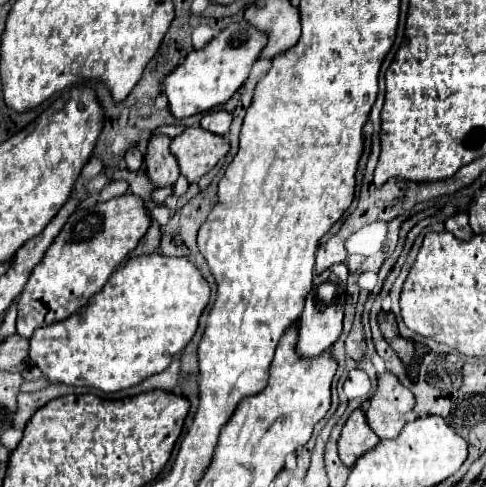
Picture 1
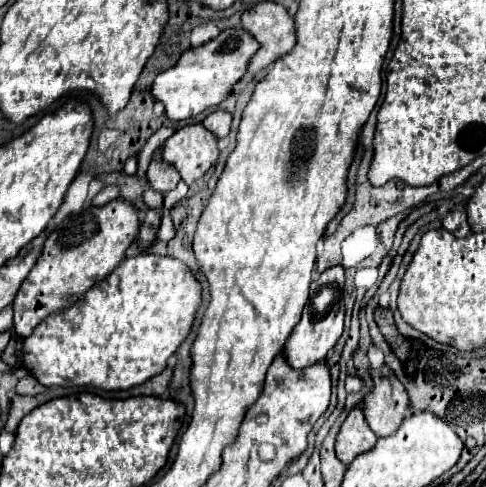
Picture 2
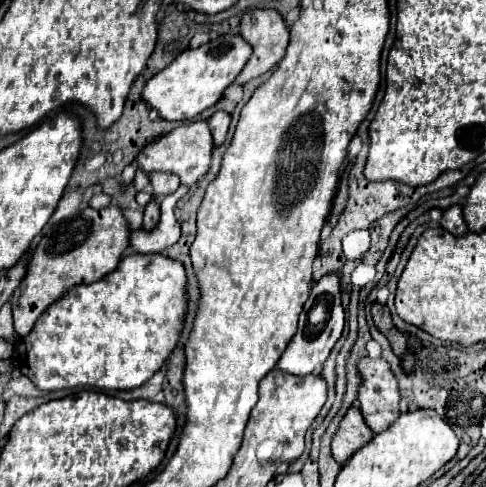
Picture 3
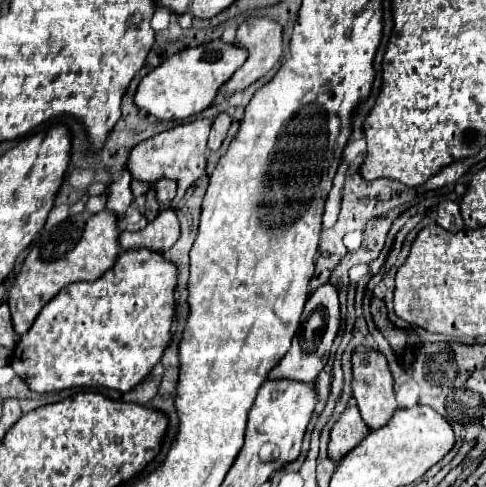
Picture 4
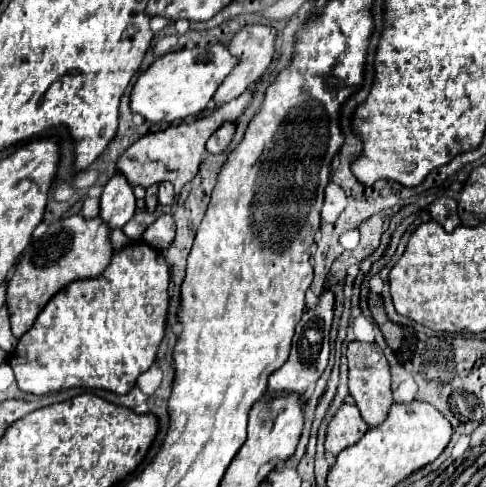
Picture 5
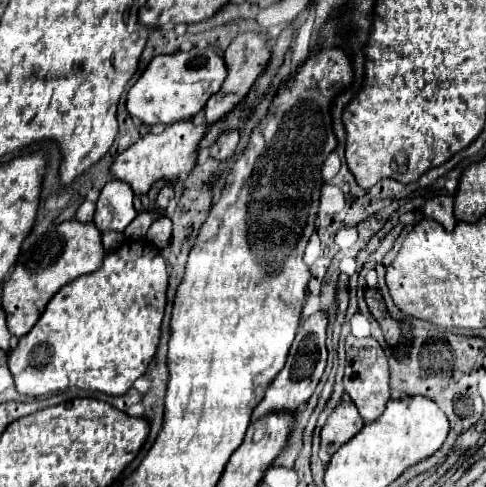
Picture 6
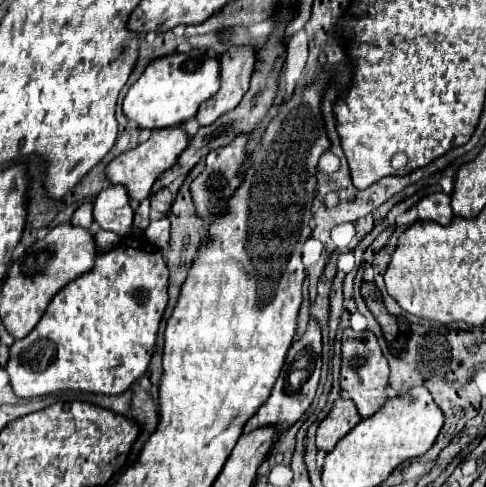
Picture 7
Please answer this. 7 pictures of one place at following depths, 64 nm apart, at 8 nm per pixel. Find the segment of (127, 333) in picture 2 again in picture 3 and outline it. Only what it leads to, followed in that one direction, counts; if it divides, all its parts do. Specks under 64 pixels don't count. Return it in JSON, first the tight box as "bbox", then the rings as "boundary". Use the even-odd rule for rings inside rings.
{"bbox":[14,254,188,390],"boundary":[[[130,254],[102,280],[72,288],[64,298],[44,312],[28,338],[16,344],[14,368],[28,376],[38,390],[62,390],[94,386],[100,390],[132,390],[152,378],[176,348],[188,314],[188,276],[182,262],[162,254]]]}

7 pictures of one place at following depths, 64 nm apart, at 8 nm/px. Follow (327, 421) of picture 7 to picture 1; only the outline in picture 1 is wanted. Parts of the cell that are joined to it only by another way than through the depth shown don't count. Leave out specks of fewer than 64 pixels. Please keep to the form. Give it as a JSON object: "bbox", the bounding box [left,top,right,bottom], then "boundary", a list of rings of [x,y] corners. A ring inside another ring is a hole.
{"bbox":[338,410,380,468],"boundary":[[[354,410],[350,414],[350,418],[346,420],[346,424],[342,428],[342,434],[340,434],[340,440],[338,440],[340,460],[350,468],[352,464],[356,464],[356,460],[364,452],[374,448],[378,442],[380,442],[380,438],[368,426],[364,412]]]}

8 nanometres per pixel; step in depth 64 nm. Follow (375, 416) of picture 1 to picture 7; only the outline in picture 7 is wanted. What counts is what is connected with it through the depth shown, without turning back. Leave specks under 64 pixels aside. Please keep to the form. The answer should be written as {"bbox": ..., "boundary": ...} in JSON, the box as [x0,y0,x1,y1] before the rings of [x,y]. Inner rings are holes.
{"bbox":[340,330,388,418],"boundary":[[[344,330],[342,336],[342,370],[340,370],[340,386],[348,392],[352,402],[356,404],[362,418],[372,416],[378,412],[382,404],[388,400],[386,386],[388,386],[388,360],[384,358],[378,340],[372,332],[354,332]]]}

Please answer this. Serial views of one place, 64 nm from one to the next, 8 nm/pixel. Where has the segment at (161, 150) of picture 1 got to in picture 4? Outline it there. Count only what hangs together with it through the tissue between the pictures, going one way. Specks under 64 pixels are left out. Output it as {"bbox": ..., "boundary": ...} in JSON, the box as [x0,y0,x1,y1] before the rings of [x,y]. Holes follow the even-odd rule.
{"bbox":[154,178,178,202],"boundary":[[[164,178],[164,180],[156,180],[154,190],[156,190],[156,198],[158,198],[158,202],[168,202],[168,200],[172,200],[172,198],[176,196],[178,186],[176,186],[176,180],[168,180],[168,178]]]}

